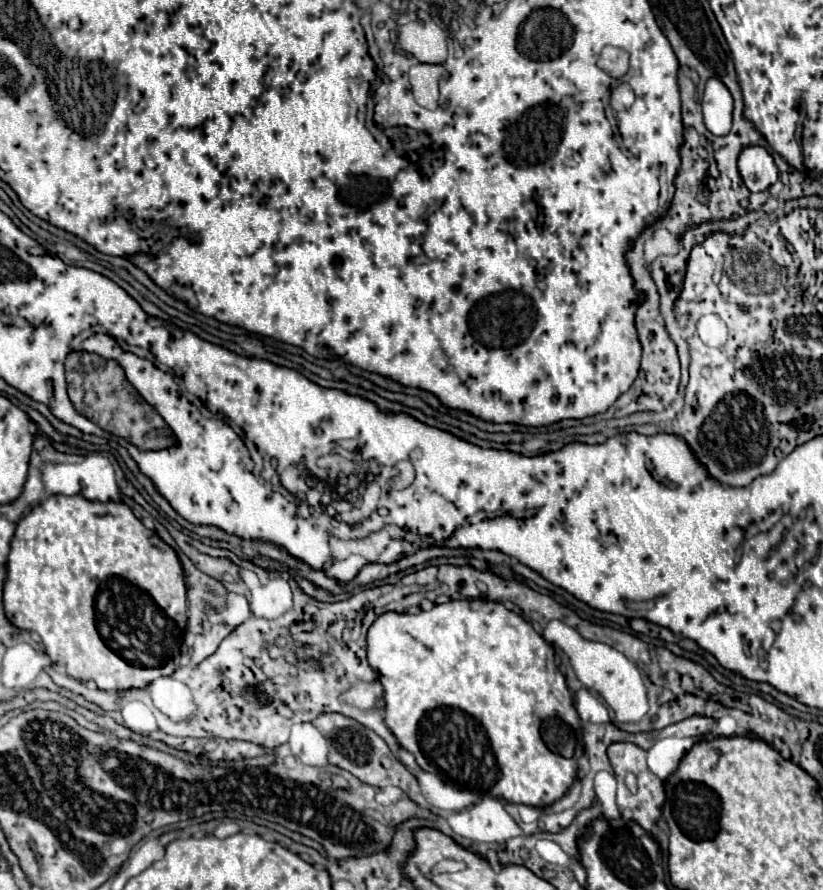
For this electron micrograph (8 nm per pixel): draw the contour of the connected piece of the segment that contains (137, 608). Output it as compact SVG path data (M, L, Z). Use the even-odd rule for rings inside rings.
M54 494L48 496L44 502L40 502L38 506L34 506L24 518L20 518L16 522L16 532L14 538L10 542L10 554L8 554L8 562L6 562L6 580L4 580L4 610L6 610L6 618L22 628L22 630L34 630L42 636L42 644L46 648L46 654L52 658L52 662L60 664L66 668L68 676L72 678L80 678L80 680L94 680L98 684L98 688L102 690L128 690L128 688L146 688L152 680L160 678L160 676L170 676L176 666L180 664L180 656L182 656L182 646L184 646L184 626L186 626L186 584L184 584L184 572L180 566L180 560L176 556L176 552L152 530L148 530L134 514L132 510L124 504L124 502L92 502L86 500L82 494L74 494L74 496L64 496L64 494ZM122 594L122 608L130 608L132 616L130 620L122 620L120 624L116 624L114 628L126 634L126 642L122 638L116 636L106 636L102 634L102 626L98 630L98 616L96 616L96 604L100 600L100 596L116 596Z

